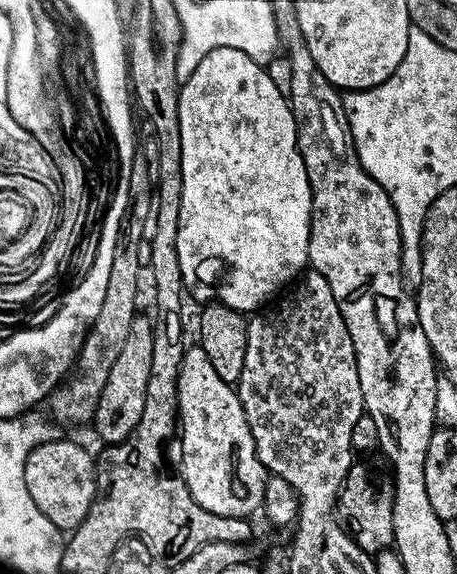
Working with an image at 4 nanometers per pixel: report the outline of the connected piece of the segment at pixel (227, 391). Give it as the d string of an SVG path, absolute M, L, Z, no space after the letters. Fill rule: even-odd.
M198 344L190 345L181 361L181 371L177 377L177 417L180 422L179 438L181 434L179 473L195 501L215 516L244 520L248 514L253 514L256 510L258 513L263 507L265 495L265 465L257 455L255 440L251 436L251 428L236 389L215 372L207 352Z

